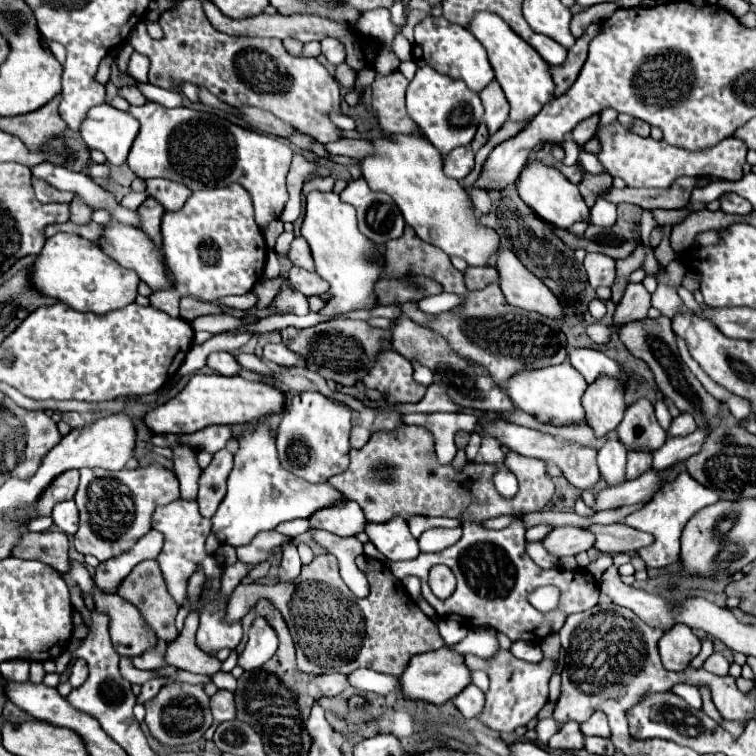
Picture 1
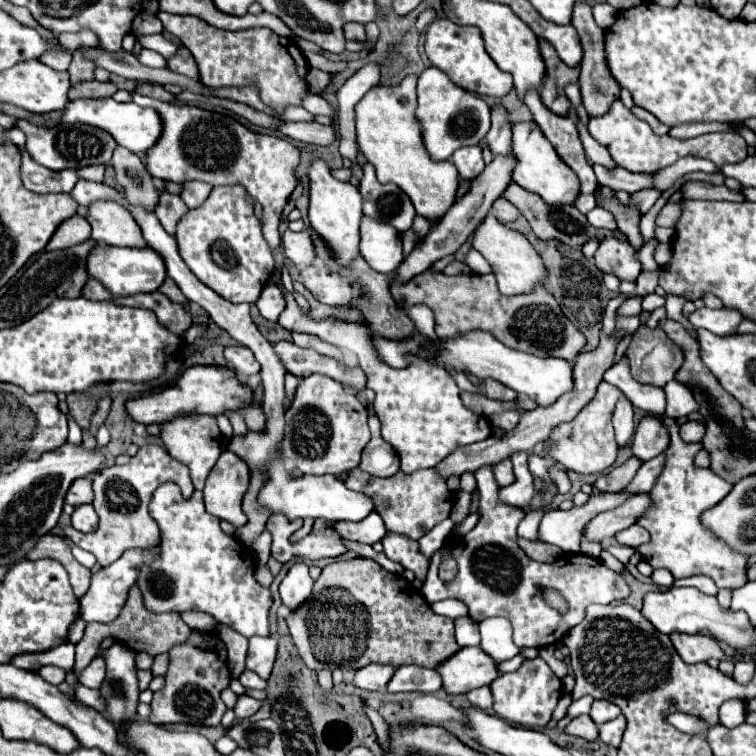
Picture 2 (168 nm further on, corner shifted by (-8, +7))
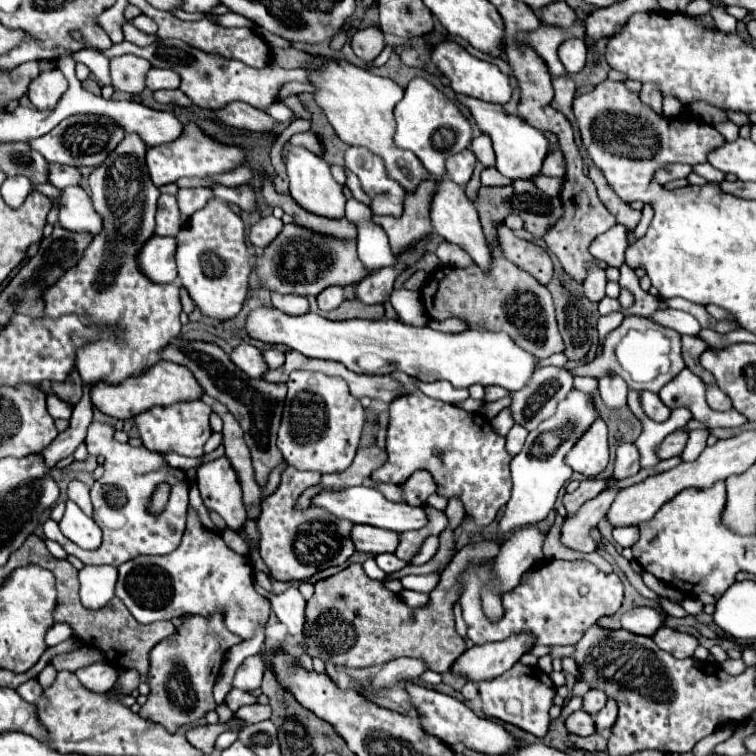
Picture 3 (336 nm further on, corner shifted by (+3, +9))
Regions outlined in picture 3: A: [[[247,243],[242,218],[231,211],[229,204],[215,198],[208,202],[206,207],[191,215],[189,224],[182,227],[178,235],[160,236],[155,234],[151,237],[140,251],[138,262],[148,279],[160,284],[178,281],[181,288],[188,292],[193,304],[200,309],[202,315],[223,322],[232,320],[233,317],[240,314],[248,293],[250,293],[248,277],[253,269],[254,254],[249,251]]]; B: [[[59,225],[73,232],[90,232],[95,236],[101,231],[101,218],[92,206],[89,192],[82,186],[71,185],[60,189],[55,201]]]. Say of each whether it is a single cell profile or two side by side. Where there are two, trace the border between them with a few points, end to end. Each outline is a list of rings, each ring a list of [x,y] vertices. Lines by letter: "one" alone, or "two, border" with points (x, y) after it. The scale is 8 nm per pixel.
A: two, border (175, 236), (176, 250), (174, 260), (178, 280)
B: one

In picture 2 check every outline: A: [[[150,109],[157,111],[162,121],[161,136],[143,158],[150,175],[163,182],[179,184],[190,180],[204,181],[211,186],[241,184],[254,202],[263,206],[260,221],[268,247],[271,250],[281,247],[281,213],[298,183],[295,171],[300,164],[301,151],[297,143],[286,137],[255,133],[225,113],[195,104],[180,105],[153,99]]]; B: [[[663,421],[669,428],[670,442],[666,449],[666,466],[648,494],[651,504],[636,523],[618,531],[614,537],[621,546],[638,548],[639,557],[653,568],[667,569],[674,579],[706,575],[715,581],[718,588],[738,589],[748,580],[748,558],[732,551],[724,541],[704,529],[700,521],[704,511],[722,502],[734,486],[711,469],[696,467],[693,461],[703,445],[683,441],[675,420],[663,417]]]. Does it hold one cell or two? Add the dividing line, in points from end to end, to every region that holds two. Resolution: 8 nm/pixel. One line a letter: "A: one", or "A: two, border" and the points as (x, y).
A: one
B: two, border (636, 523), (639, 523), (649, 534), (647, 541), (638, 548)

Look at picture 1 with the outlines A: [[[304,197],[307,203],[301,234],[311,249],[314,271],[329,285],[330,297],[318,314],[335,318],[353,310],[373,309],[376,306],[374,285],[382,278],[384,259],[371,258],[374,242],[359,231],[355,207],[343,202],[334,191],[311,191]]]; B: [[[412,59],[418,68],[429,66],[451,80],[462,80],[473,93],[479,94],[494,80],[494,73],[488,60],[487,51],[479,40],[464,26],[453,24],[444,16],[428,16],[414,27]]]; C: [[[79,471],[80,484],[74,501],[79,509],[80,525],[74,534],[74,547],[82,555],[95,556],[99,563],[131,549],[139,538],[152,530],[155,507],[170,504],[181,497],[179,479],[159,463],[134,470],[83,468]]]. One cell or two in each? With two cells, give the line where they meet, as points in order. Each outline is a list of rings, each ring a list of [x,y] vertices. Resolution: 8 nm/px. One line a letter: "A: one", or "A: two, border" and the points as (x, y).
A: one
B: one
C: one

